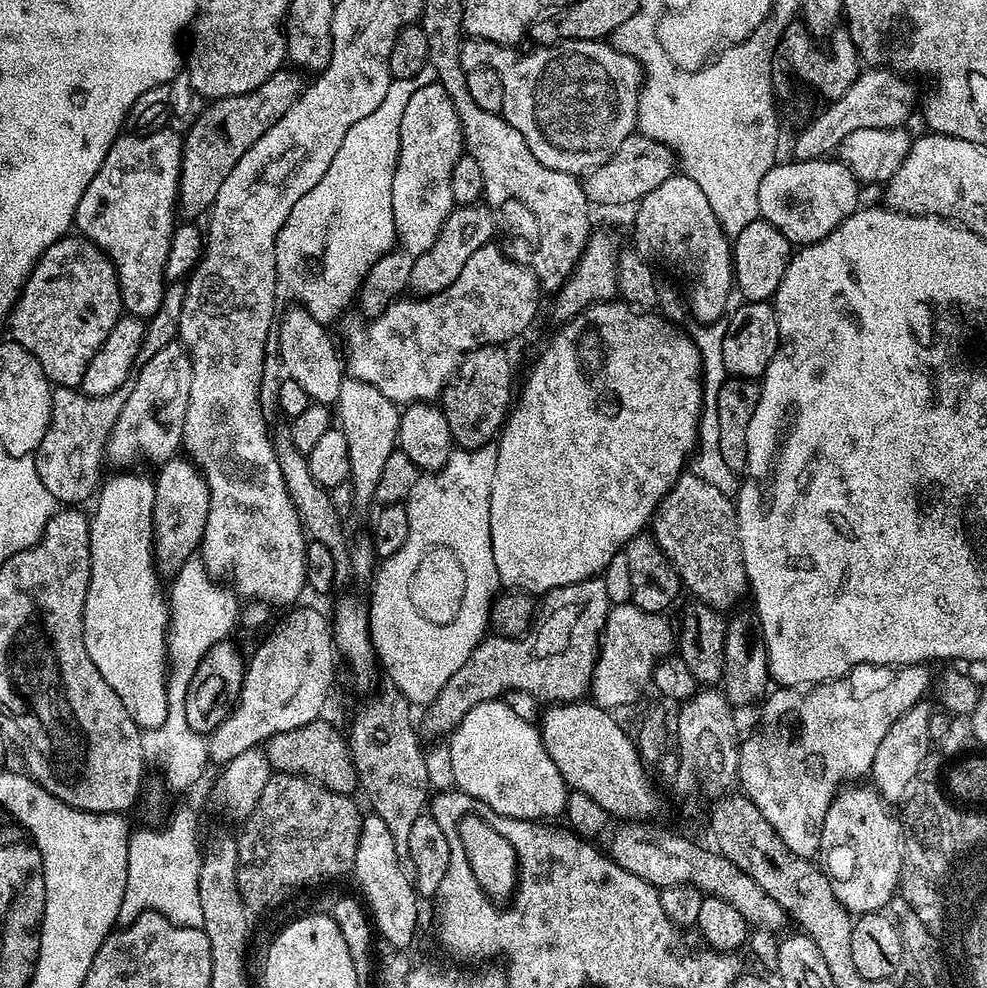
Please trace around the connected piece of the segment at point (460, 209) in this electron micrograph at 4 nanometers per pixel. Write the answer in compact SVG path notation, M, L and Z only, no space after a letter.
M483 203L453 207L452 212L442 223L441 232L437 234L434 244L414 262L408 288L416 291L413 293L420 298L433 296L446 290L458 278L458 274L462 274L462 266L470 262L470 257L482 246L493 243L496 235L497 230L495 222L492 221L492 211Z

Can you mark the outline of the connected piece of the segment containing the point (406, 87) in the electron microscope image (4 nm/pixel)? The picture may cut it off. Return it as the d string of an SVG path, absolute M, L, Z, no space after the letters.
M429 64L422 66L422 70L418 70L418 74L414 74L414 78L393 80L392 85L386 90L386 98L382 98L378 110L374 110L374 114L366 114L366 118L358 118L358 122L354 122L354 126L350 126L350 130L346 130L346 138L342 138L342 146L338 146L338 154L334 154L334 162L330 162L330 170L326 170L326 174L322 174L322 182L318 182L318 186L314 186L314 190L310 190L310 194L302 194L302 198L298 198L294 210L290 210L290 218L286 218L286 226L282 226L282 230L278 230L278 238L276 239L276 274L279 283L283 287L285 284L288 287L289 294L296 299L293 301L299 307L308 311L320 324L331 325L331 320L338 319L347 310L348 303L351 300L353 303L357 299L361 285L364 279L367 278L367 272L371 270L371 267L379 259L382 259L386 253L397 245L394 213L391 209L391 187L394 181L395 166L399 158L399 131L401 129L402 114L405 113L410 98L418 90L421 90L424 86L430 86L436 81L434 66Z

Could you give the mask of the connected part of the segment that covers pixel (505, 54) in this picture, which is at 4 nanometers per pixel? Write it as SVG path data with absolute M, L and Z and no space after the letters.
M468 36L460 46L462 70L466 73L479 68L493 68L502 78L502 115L504 121L530 146L530 154L550 166L550 170L562 170L577 178L593 172L598 166L610 162L610 158L638 128L640 119L640 89L644 83L644 70L639 61L619 52L604 40L566 40L552 48L536 46L525 56L503 44L495 44L477 36Z

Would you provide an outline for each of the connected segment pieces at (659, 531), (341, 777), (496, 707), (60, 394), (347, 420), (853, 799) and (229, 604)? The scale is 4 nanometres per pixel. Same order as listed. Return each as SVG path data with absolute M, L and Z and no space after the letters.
M691 470L685 471L675 482L674 486L662 498L662 502L656 508L656 513L650 521L650 534L656 539L656 544L664 551L666 558L674 566L674 570L680 576L681 585L685 589L688 588L693 592L695 599L701 604L708 604L711 608L717 610L725 610L724 608L735 609L743 596L749 591L748 577L744 575L744 559L740 556L740 536L736 533L736 505L726 494L722 494L722 490L718 490L714 486L710 486L710 482L702 482L702 478L698 478Z
M326 718L310 721L308 725L289 732L277 732L266 741L262 751L276 772L304 776L343 796L352 796L357 791L356 767L345 733L341 729L339 732Z
M503 699L487 700L474 706L474 710L470 710L470 714L466 714L466 718L462 718L462 722L452 729L446 746L450 750L450 770L454 770L455 787L478 798L478 802L486 802L490 810L515 820L537 822L552 818L548 816L559 817L563 813L570 789L565 784L562 774L558 774L554 758L546 754L539 727L517 718L514 710L510 710L510 706L506 706Z
M132 378L122 382L114 394L105 396L87 396L74 388L53 387L50 426L36 448L34 459L42 486L46 486L61 505L80 506L83 500L91 501L97 495L102 483L100 467L106 464L108 439L114 430L114 422L118 422L118 414L122 414L122 406L126 406L126 398L130 398L133 390Z
M346 376L339 387L334 412L340 430L346 435L350 451L349 480L354 486L355 509L362 510L375 501L383 467L390 454L396 450L401 411L374 386Z
M856 782L841 788L830 802L822 822L820 852L834 898L849 910L878 912L891 905L900 887L904 842L901 817L892 816L889 801L882 799L875 787L865 784Z
M193 558L181 566L171 581L170 623L168 625L168 658L170 679L168 682L169 708L183 709L188 693L188 683L198 670L204 655L215 644L227 641L232 627L238 624L238 598L231 587L217 582L208 572L204 561Z

